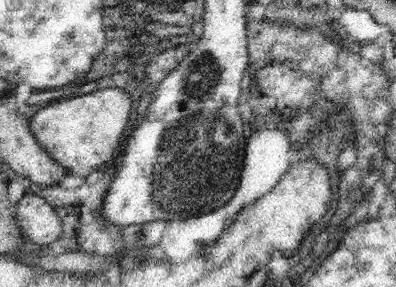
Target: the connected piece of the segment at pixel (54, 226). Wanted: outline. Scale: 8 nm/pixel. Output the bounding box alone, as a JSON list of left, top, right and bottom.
[16,193,62,247]

